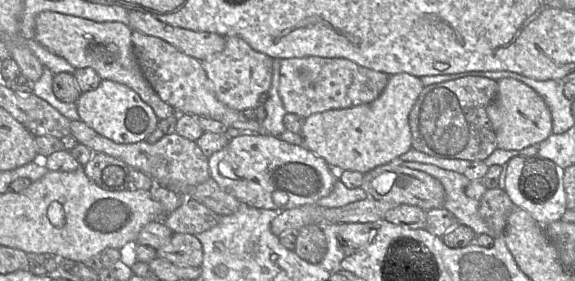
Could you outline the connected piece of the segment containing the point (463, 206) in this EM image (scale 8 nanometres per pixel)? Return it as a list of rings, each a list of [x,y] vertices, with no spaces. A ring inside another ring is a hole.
[[[400,160],[400,165],[423,171],[438,179],[445,190],[443,207],[451,212],[460,224],[472,228],[476,235],[497,237],[479,214],[480,201],[466,195],[465,189],[471,180],[464,174],[413,161]]]

